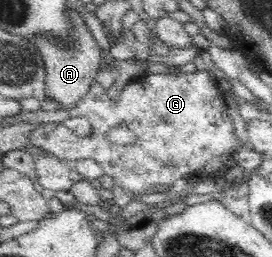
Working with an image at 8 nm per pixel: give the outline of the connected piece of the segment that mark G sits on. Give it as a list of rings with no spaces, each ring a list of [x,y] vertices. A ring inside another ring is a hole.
[[[205,68],[194,72],[179,72],[178,74],[144,75],[137,81],[128,81],[123,87],[117,102],[112,102],[106,94],[106,89],[95,81],[90,85],[86,95],[77,101],[74,112],[90,122],[90,125],[93,126],[91,134],[80,137],[66,128],[63,123],[42,124],[32,131],[32,135],[28,139],[28,147],[34,145],[34,147],[45,149],[52,156],[66,160],[69,164],[76,160],[93,159],[102,166],[106,175],[113,177],[114,185],[118,185],[130,195],[133,193],[141,194],[146,189],[158,185],[172,186],[176,179],[186,178],[193,175],[198,169],[202,169],[204,164],[213,157],[232,155],[236,149],[244,147],[244,142],[236,136],[232,118],[228,116],[226,110],[227,104],[224,94],[217,82],[210,78]],[[120,124],[128,124],[128,128],[136,132],[136,135],[138,135],[136,143],[116,145],[107,140],[105,136],[107,131]]]

